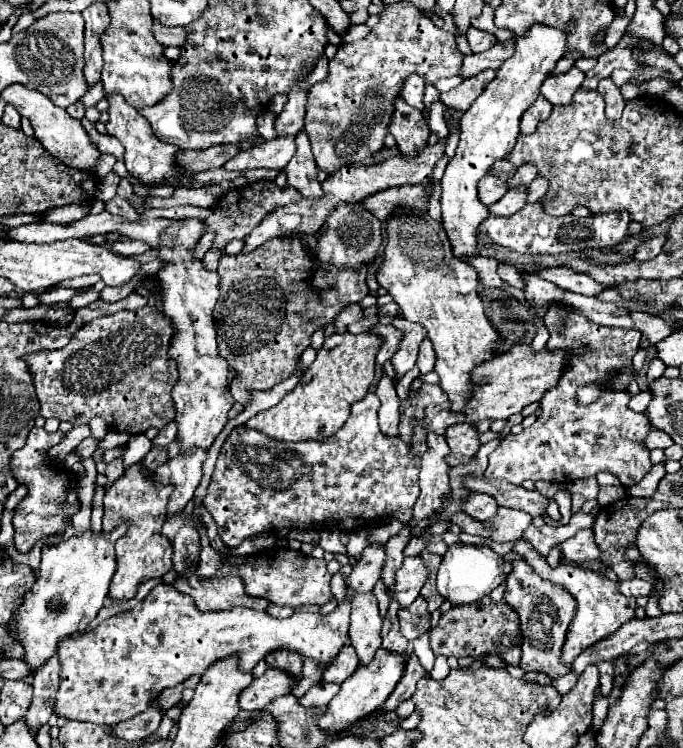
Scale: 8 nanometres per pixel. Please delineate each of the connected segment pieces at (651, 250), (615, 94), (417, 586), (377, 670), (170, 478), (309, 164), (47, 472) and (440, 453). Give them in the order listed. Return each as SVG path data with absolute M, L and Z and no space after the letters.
M663 234L647 238L647 240L635 250L635 260L653 260L653 258L663 250L665 240L667 240L667 238L665 238Z
M611 78L601 80L597 90L601 92L601 96L605 98L605 104L607 104L605 114L607 114L611 120L617 120L617 118L623 114L623 108L625 108L625 100L623 100L623 96L621 96L621 90L613 84Z
M411 556L403 560L403 566L397 572L397 584L393 596L399 600L401 608L409 606L421 592L429 576L429 568L425 568L425 560L421 556Z
M379 648L375 658L367 666L359 666L349 676L349 680L345 680L341 684L339 694L329 702L327 712L321 718L321 728L327 732L339 732L339 730L345 730L347 726L351 726L355 720L361 720L367 714L371 714L373 710L377 710L389 698L397 680L401 680L403 672L405 672L405 664L407 664L407 656L397 656L385 648Z
M193 448L193 452L187 452L187 454L177 454L175 458L171 458L169 462L165 462L163 466L157 468L157 476L161 476L161 484L175 484L175 490L169 498L169 512L167 516L171 514L177 514L179 510L185 508L185 504L193 498L199 482L201 482L201 476L203 476L203 462L207 458L207 450L205 448Z
M301 130L295 136L295 144L297 144L297 152L291 158L291 162L285 166L287 182L295 190L299 190L303 198L319 200L323 196L323 190L321 190L321 182L317 180L317 164L305 130Z
M33 428L27 436L27 444L13 454L13 476L17 476L19 484L27 484L29 492L27 496L17 504L15 516L13 516L13 528L15 528L15 548L19 552L29 552L31 546L49 536L63 532L63 518L71 516L75 512L75 506L79 504L77 498L77 476L69 474L63 468L57 466L45 466L43 456L45 452L55 446L63 438L61 432L47 434L45 428Z
M427 432L427 454L421 456L421 494L415 504L413 520L409 526L419 522L421 518L433 516L441 510L441 496L449 496L449 470L451 466L445 462L449 456L449 444L445 436Z

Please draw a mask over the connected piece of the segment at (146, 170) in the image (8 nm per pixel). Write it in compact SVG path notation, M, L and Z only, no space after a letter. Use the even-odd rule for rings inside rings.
M107 94L105 100L109 102L109 122L105 124L107 134L115 136L123 148L125 148L125 166L129 170L129 174L133 174L135 178L143 180L143 182L161 182L161 180L179 180L181 172L175 168L175 152L179 150L177 146L159 140L153 130L151 124L129 104L125 102L125 98L121 94Z

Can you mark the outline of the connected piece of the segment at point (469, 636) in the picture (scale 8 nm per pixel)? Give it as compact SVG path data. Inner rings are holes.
M483 598L477 604L451 608L431 630L431 648L435 654L455 658L479 658L483 654L497 654L507 666L519 666L521 660L521 630L517 614L501 602Z

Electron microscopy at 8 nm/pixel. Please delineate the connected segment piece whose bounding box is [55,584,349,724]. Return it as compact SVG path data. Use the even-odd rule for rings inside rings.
M157 584L133 610L111 616L109 620L101 622L93 632L87 632L77 640L63 640L59 644L59 660L63 670L61 686L55 698L55 710L71 720L117 724L121 720L127 720L129 716L135 716L137 712L143 712L147 708L147 702L155 698L161 690L177 686L193 674L203 674L203 670L219 658L243 652L243 670L253 670L255 664L263 660L269 652L287 648L293 652L301 652L307 658L329 664L347 642L347 632L349 596L345 596L345 602L337 606L329 616L295 612L285 620L277 620L267 612L259 612L253 608L201 612L187 594L177 592L171 584Z

